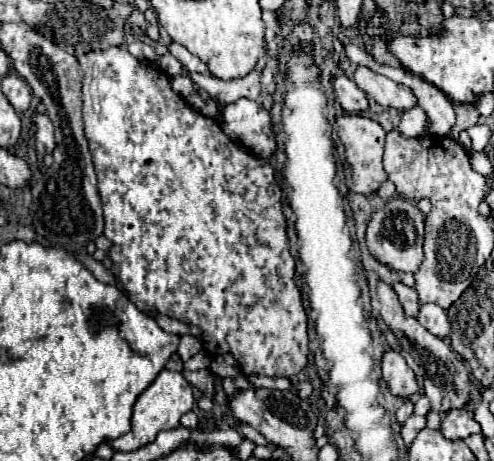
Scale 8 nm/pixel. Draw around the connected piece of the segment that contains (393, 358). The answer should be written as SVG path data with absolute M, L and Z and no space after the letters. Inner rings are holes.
M388 349L382 355L382 379L386 381L388 389L392 395L398 397L410 397L412 393L418 391L418 383L414 377L414 371L406 365L404 357L398 351Z

